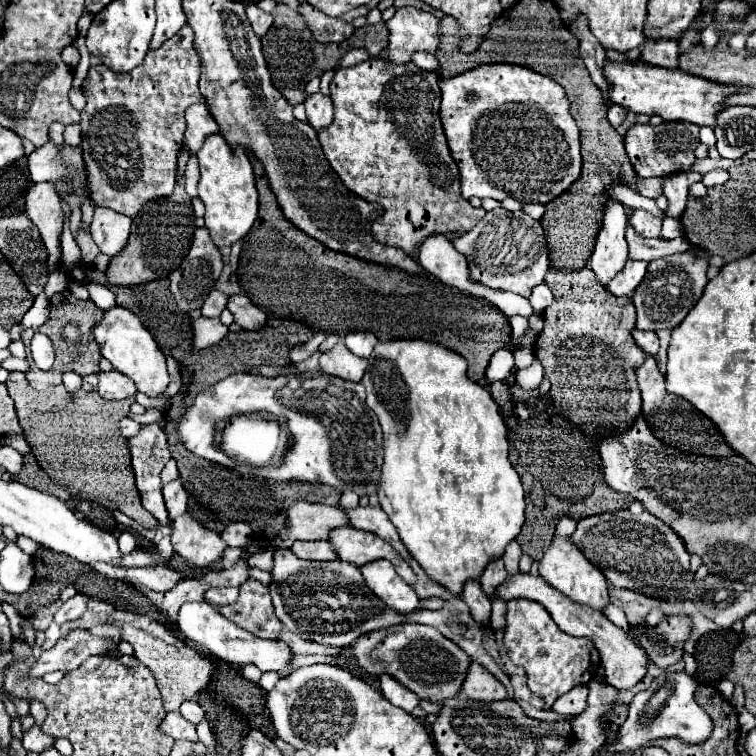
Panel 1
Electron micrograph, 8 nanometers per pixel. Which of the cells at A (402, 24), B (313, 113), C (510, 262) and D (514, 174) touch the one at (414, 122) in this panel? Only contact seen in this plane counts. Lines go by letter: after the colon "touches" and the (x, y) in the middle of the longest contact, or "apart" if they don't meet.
A: touches (396, 63)
B: touches (333, 113)
C: touches (476, 224)
D: touches (448, 143)

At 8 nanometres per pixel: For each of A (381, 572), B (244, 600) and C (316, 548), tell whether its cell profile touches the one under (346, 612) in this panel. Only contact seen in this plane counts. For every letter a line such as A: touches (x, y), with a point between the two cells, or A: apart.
A: touches (376, 594)
B: touches (273, 608)
C: touches (310, 559)

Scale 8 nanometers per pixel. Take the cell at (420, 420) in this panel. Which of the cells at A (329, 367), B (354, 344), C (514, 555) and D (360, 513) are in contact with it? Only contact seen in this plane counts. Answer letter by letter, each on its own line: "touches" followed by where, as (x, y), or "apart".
A: touches (365, 370)
B: touches (372, 350)
C: touches (506, 547)
D: touches (396, 530)

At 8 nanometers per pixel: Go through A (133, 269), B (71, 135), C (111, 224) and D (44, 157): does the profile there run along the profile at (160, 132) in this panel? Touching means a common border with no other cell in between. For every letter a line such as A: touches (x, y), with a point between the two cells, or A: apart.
A: touches (170, 193)
B: touches (80, 133)
C: touches (114, 210)
D: touches (86, 171)

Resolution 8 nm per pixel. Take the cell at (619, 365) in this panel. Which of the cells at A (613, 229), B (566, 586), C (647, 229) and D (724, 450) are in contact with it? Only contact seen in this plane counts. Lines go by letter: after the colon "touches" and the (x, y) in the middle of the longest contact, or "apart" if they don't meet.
A: touches (596, 277)
B: apart
C: apart
D: touches (638, 386)

